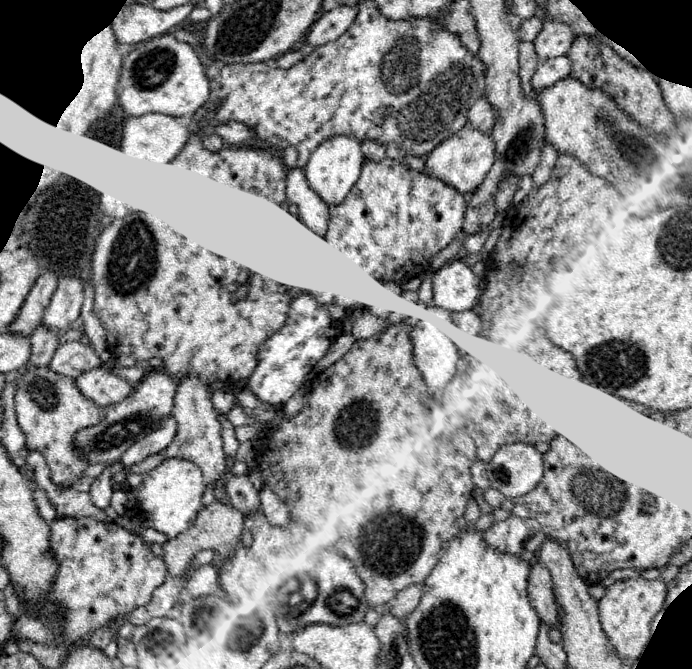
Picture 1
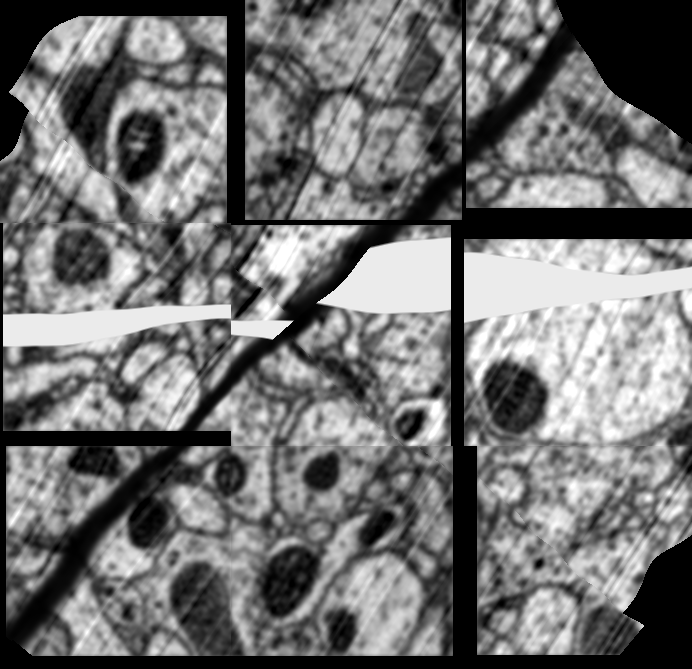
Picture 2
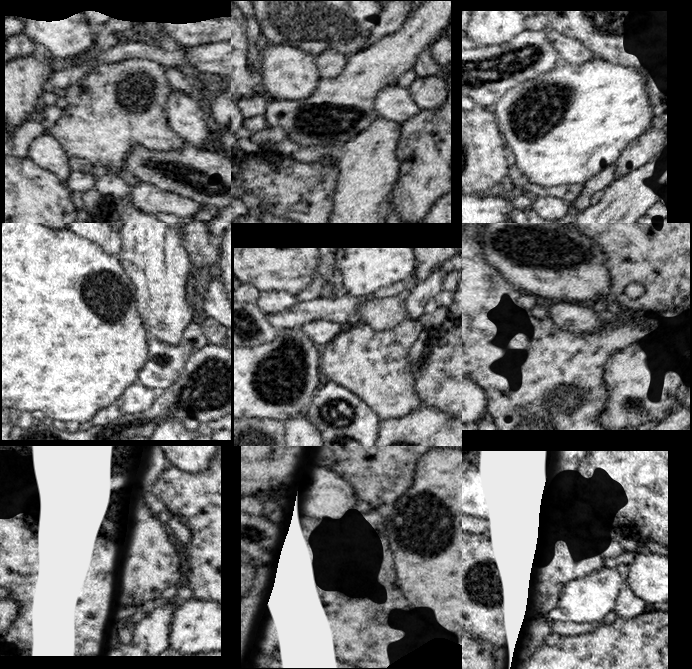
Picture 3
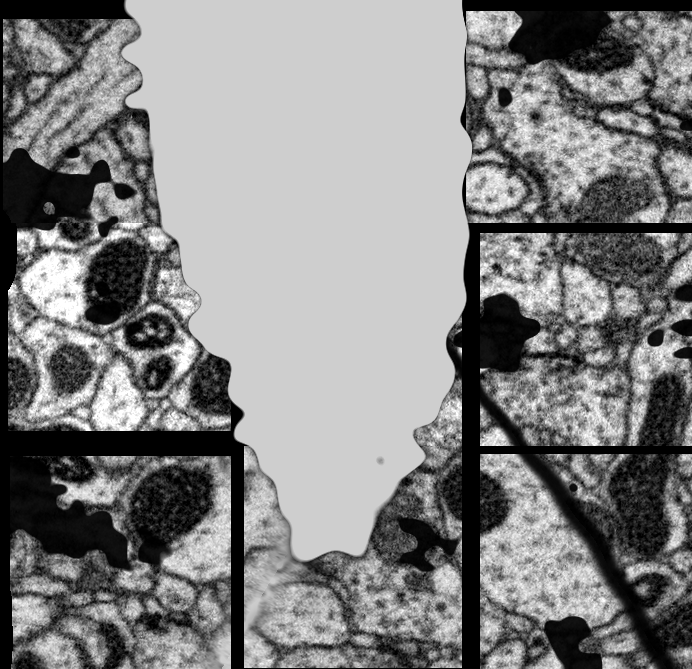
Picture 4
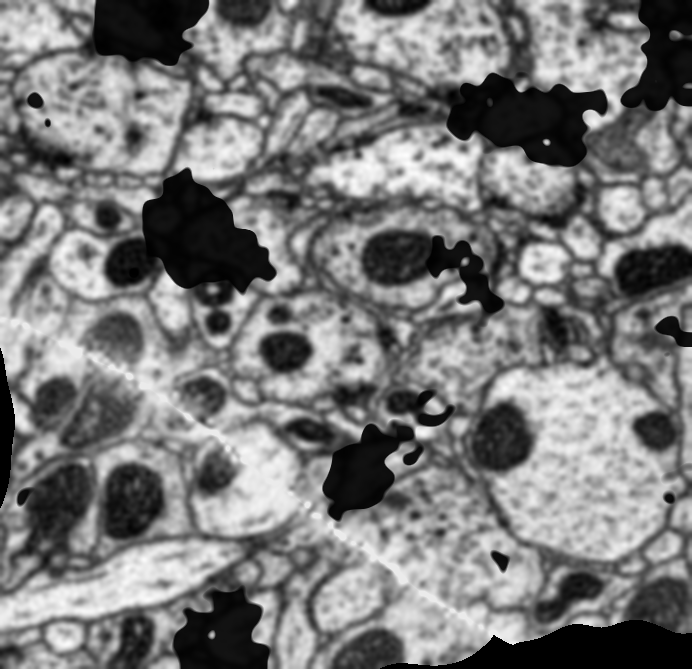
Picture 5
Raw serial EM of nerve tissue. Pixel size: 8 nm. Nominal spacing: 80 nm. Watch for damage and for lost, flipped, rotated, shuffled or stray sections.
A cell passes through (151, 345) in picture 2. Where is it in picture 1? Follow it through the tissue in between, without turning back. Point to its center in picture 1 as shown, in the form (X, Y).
(160, 437)

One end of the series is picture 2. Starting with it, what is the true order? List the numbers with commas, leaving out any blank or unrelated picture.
2, 5, 3, 1, 4

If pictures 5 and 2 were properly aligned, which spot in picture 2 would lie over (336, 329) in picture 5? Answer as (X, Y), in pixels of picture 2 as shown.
(332, 438)

